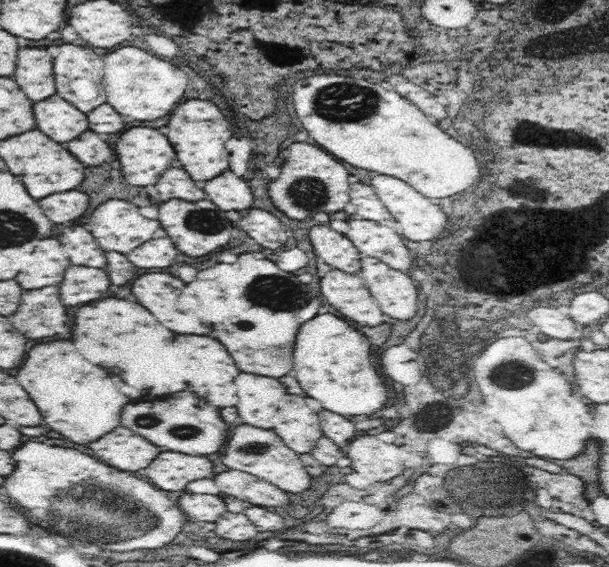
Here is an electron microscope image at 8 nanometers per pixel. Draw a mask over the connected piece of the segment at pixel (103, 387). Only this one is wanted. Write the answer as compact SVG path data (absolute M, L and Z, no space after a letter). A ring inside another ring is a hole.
M52 341L32 347L18 371L18 383L36 403L50 431L80 445L88 445L116 429L124 405L130 403L130 399L116 389L114 379L102 367L88 363L70 341Z

